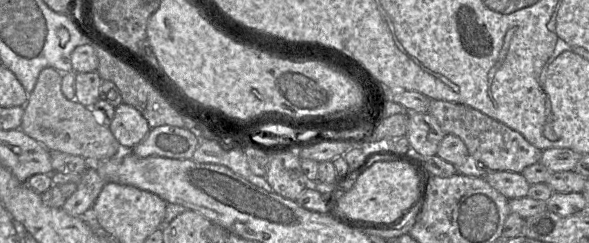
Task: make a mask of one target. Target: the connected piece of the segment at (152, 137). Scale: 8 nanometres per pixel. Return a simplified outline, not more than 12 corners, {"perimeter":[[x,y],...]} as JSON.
{"perimeter":[[170,125],[150,129],[131,152],[192,159],[199,139]]}

